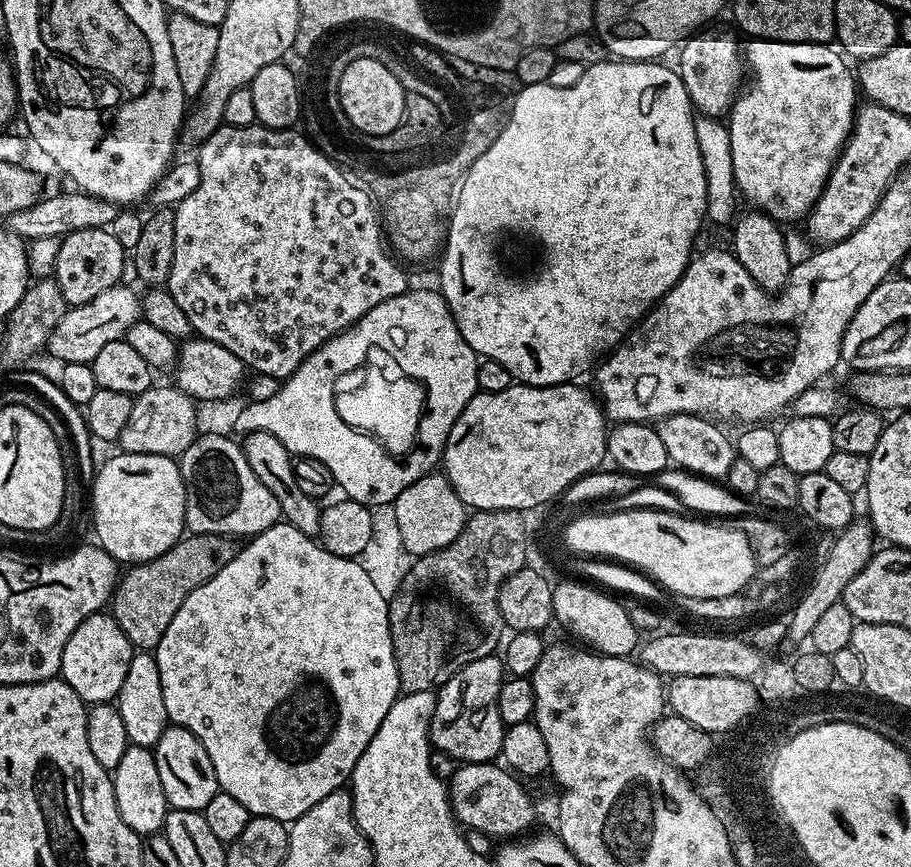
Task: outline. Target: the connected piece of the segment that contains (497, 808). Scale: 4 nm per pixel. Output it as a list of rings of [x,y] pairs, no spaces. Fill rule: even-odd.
[[[489,762],[460,764],[457,769],[452,780],[447,781],[448,799],[452,802],[453,814],[465,829],[473,828],[493,838],[520,838],[529,831],[527,828],[532,823],[537,823],[538,815],[533,797],[530,792],[528,796],[527,790],[520,785],[523,784],[521,777],[513,774],[507,767]]]

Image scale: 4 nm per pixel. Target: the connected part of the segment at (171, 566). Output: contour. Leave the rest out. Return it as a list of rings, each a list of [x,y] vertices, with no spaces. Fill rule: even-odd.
[[[218,534],[185,535],[177,544],[170,546],[166,554],[154,558],[145,564],[133,564],[121,575],[116,591],[110,601],[110,615],[118,622],[122,634],[132,643],[136,650],[154,650],[158,642],[162,642],[162,634],[166,634],[166,626],[174,622],[174,614],[178,614],[178,606],[198,590],[226,562],[236,557],[238,544],[231,536]]]

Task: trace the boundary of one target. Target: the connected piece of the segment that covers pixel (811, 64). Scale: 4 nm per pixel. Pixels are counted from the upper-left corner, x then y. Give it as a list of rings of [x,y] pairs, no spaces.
[[[755,38],[747,43],[743,45],[742,56],[747,71],[752,71],[752,81],[748,89],[737,95],[726,116],[736,190],[752,203],[749,205],[753,209],[764,212],[772,220],[803,221],[822,194],[828,175],[852,133],[858,107],[858,80],[853,69],[852,72],[848,69],[849,61],[835,47]]]

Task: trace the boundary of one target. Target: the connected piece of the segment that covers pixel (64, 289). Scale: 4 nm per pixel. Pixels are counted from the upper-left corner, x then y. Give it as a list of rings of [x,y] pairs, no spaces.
[[[107,227],[74,230],[60,240],[54,277],[69,306],[84,304],[103,291],[117,287],[121,283],[120,275],[124,272],[124,264],[126,268],[124,244],[112,230]]]

